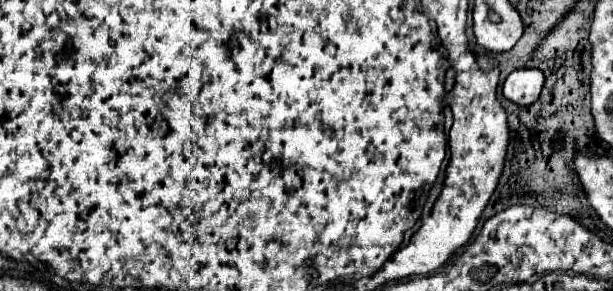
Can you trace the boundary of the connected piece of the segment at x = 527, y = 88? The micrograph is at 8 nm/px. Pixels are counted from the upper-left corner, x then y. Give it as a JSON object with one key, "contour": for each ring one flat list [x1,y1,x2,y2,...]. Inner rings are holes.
{"contour":[[536,68,514,70,504,82,504,98,518,106,530,106,538,100,544,84,544,74]]}

